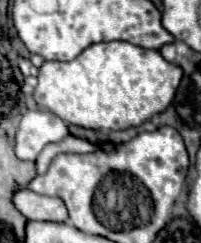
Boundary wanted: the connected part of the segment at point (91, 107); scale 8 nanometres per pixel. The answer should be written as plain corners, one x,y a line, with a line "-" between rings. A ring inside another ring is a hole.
98,42
90,44
70,62
44,62
38,72
38,86
34,90
34,100
40,108
54,112
68,124
76,124
90,130
126,130
130,126
140,126
154,114
164,112
174,100
178,84
182,80
182,68
162,58
158,50
146,50
128,42

